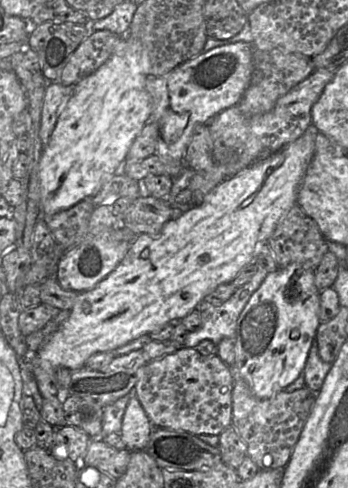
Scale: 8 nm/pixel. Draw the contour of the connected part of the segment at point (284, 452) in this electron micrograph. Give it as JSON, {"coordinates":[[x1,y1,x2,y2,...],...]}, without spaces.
{"coordinates":[[236,375,232,388,232,422,247,445,247,455,259,469,284,468,311,413,317,393,308,387,278,392,267,399,256,397,243,378]]}

